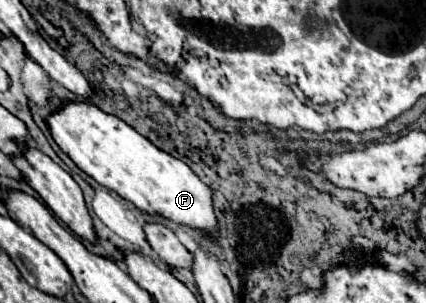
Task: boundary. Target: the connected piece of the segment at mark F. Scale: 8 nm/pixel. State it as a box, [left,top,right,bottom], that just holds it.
[47,102,217,234]

